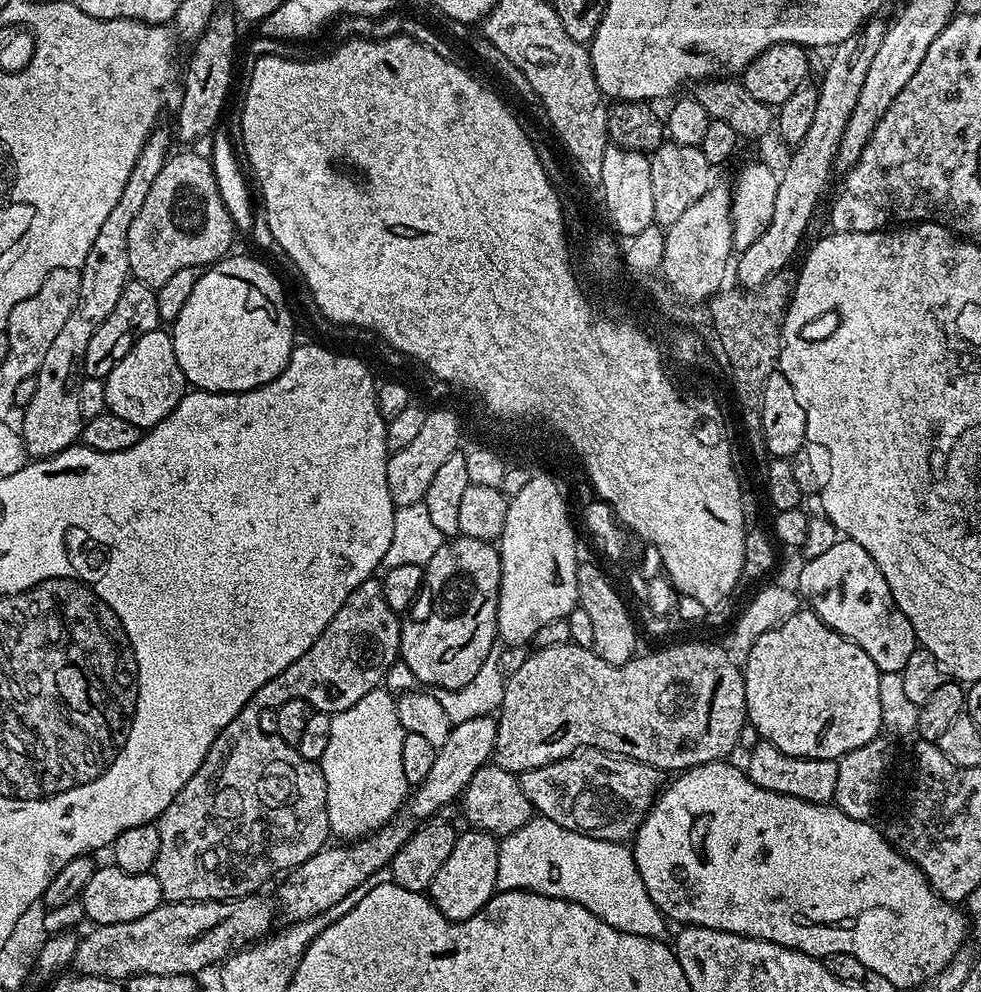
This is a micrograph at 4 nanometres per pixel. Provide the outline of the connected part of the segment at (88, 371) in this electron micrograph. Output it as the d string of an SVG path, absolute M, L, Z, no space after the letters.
M129 279L128 285L122 290L122 298L118 298L118 303L114 310L90 334L90 342L86 342L86 350L82 357L82 372L85 377L93 376L99 380L104 380L114 370L114 366L142 338L142 334L150 334L161 327L162 321L158 314L158 298L156 289L149 284L143 284L141 280Z

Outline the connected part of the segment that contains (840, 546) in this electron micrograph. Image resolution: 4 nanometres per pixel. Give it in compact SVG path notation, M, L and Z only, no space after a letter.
M841 538L834 546L830 546L830 550L826 550L826 554L818 554L818 558L813 560L804 560L802 566L804 569L800 572L798 592L816 617L847 640L853 640L855 644L862 646L862 650L866 650L866 654L870 654L870 658L879 666L881 673L901 672L910 659L910 654L914 654L918 646L916 635L906 614L898 610L890 594L890 586L886 586L886 578L882 570L878 570L874 558L870 558L870 554L866 554L866 550L858 546L858 542Z

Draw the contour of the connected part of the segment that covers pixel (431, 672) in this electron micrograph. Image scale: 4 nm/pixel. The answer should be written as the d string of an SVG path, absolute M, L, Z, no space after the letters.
M453 536L445 539L442 546L438 546L438 551L434 553L434 558L430 558L430 562L425 564L424 584L420 588L420 593L416 595L416 600L412 607L408 609L403 617L400 626L400 655L405 669L416 680L421 680L421 685L427 686L432 690L451 690L453 688L461 688L470 682L470 678L474 678L474 674L478 674L478 670L482 670L482 662L486 662L486 658L493 655L494 648L492 643L497 643L498 633L496 630L496 611L498 610L498 598L500 597L500 554L495 543L479 540L478 538L470 538L469 536Z

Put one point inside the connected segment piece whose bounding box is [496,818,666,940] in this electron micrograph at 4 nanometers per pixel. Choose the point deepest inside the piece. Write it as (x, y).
(542, 857)

